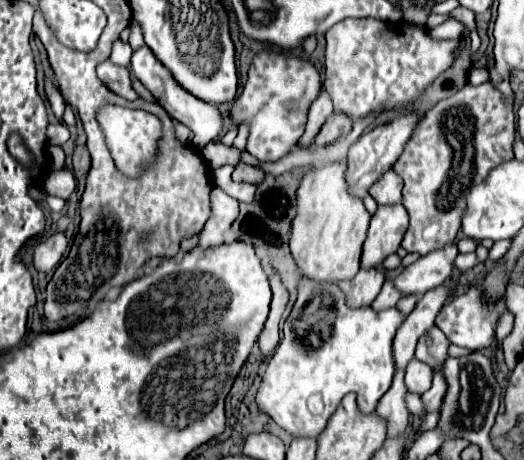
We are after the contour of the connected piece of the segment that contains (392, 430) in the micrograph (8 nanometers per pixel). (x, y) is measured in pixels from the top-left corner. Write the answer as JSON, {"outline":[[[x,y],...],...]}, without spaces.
{"outline":[[[404,372],[394,374],[394,382],[390,390],[382,396],[376,414],[386,422],[386,436],[400,436],[408,426],[408,408],[404,404],[404,394],[408,392],[404,384]]]}

